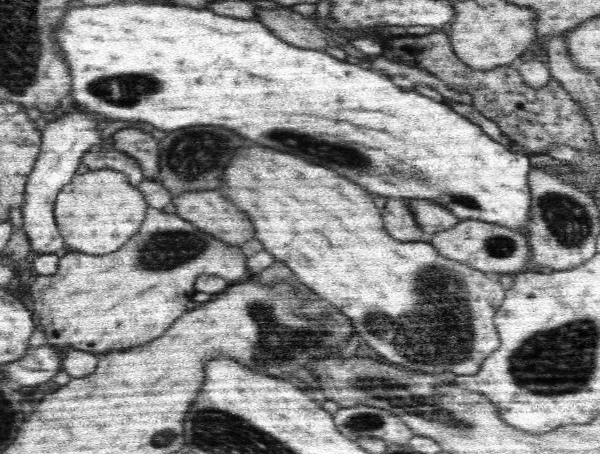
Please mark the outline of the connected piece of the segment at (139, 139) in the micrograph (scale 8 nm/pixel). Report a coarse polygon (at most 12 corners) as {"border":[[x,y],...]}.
{"border":[[140,129],[113,134],[114,150],[140,163],[145,179],[155,179],[160,141]]}

